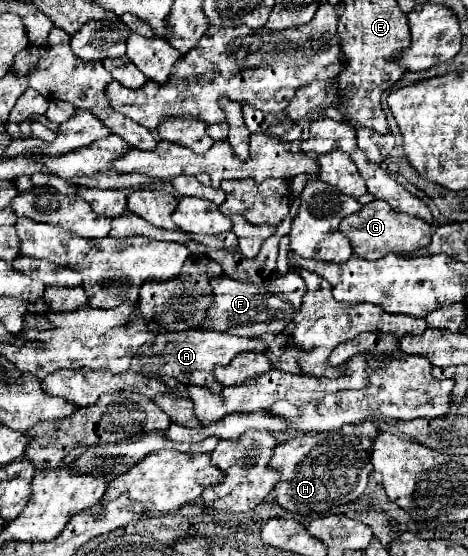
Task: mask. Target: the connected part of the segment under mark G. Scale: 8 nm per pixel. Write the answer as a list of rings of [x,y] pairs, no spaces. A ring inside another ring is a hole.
[[[372,200],[360,212],[346,216],[340,222],[340,230],[344,230],[344,236],[352,242],[354,254],[364,260],[378,260],[388,252],[416,252],[428,246],[432,238],[432,226],[420,218],[394,212],[384,200]]]

